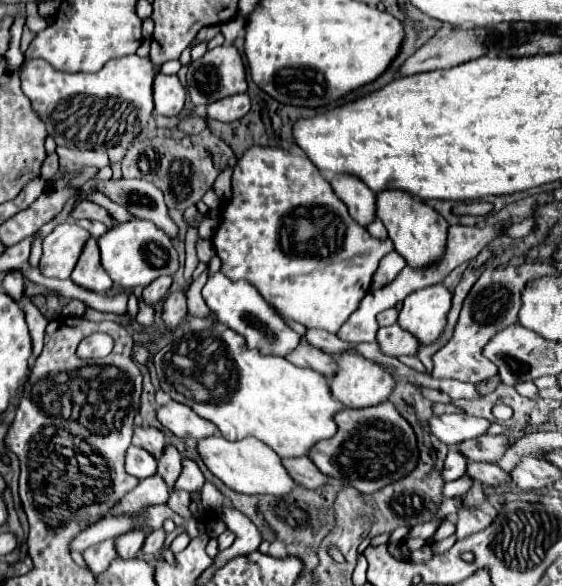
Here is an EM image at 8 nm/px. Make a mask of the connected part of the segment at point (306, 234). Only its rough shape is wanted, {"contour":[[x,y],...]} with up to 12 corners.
{"contour":[[248,148],[220,272],[336,334],[392,242],[306,156]]}

